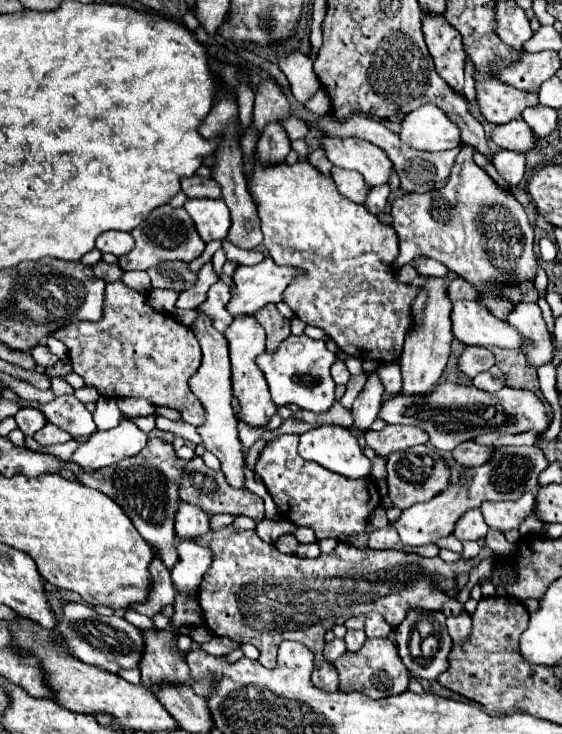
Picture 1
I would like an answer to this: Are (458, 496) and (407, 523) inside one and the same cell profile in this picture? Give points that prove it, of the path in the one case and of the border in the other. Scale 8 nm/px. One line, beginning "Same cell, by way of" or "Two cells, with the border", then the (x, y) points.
Same cell, by way of (434, 512)

